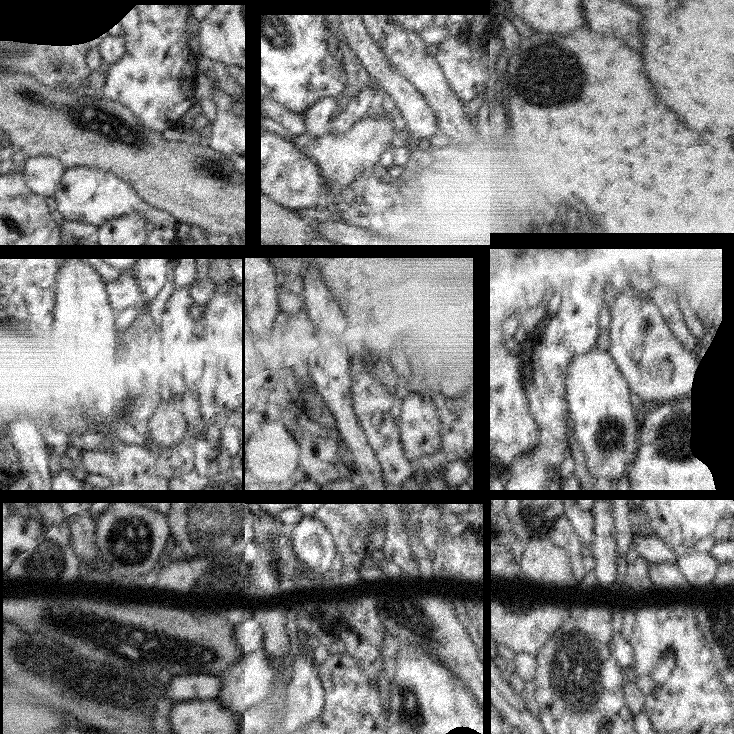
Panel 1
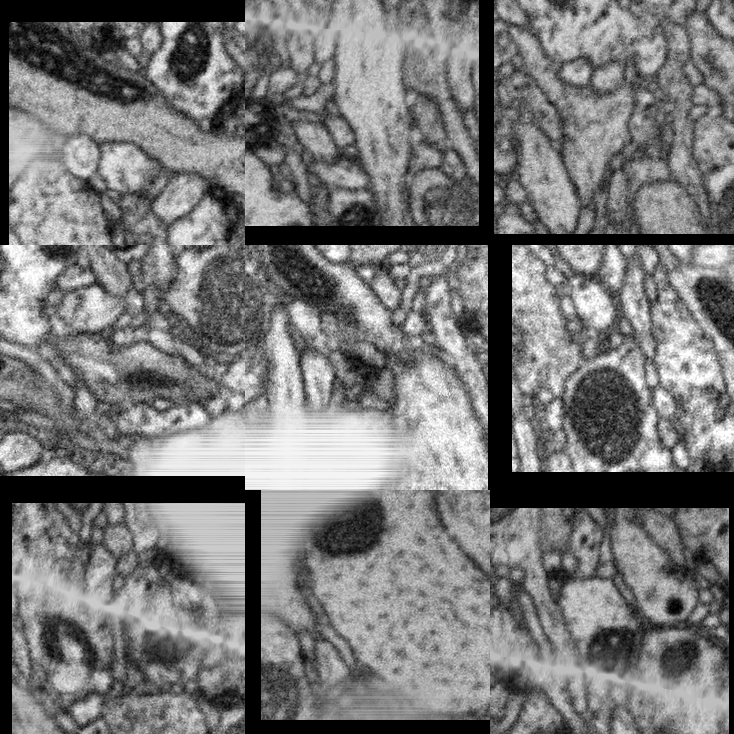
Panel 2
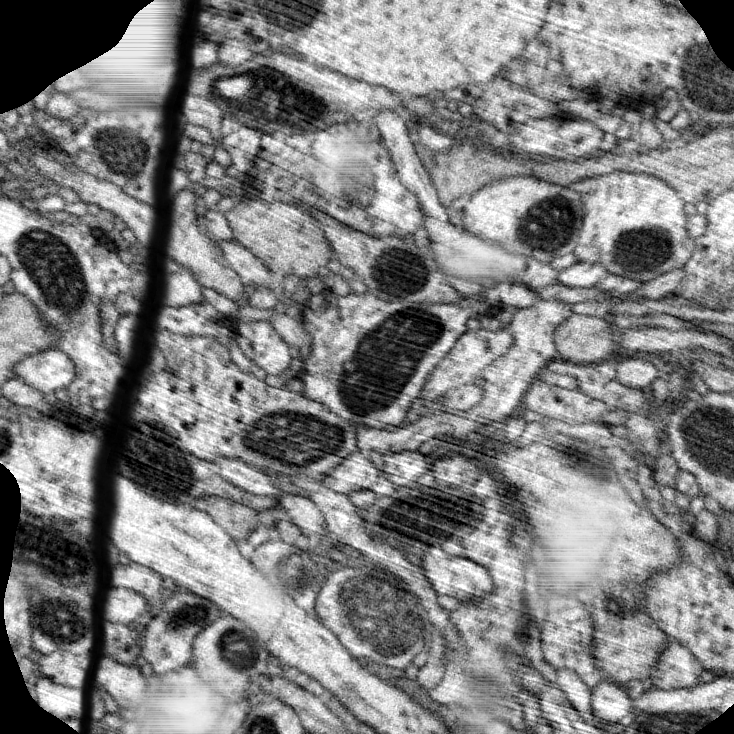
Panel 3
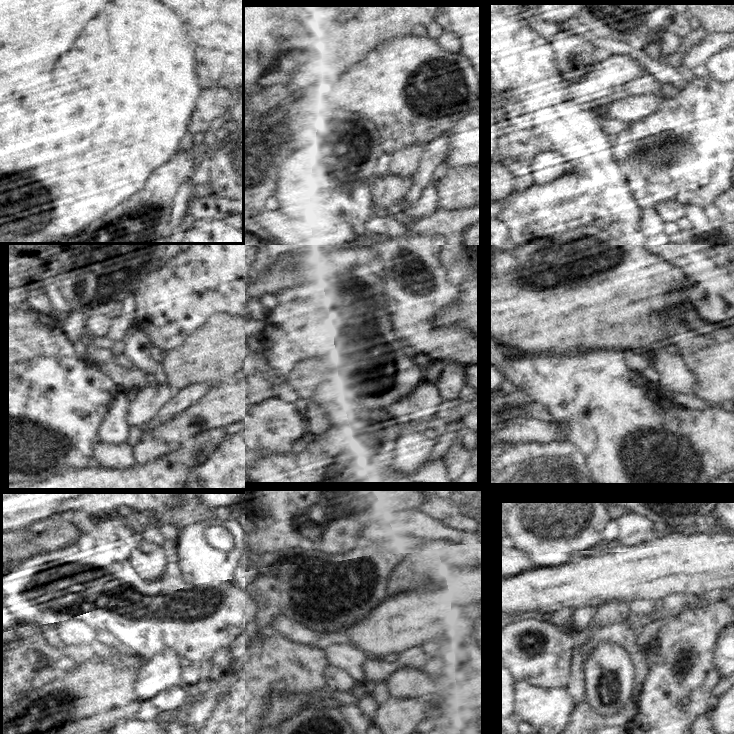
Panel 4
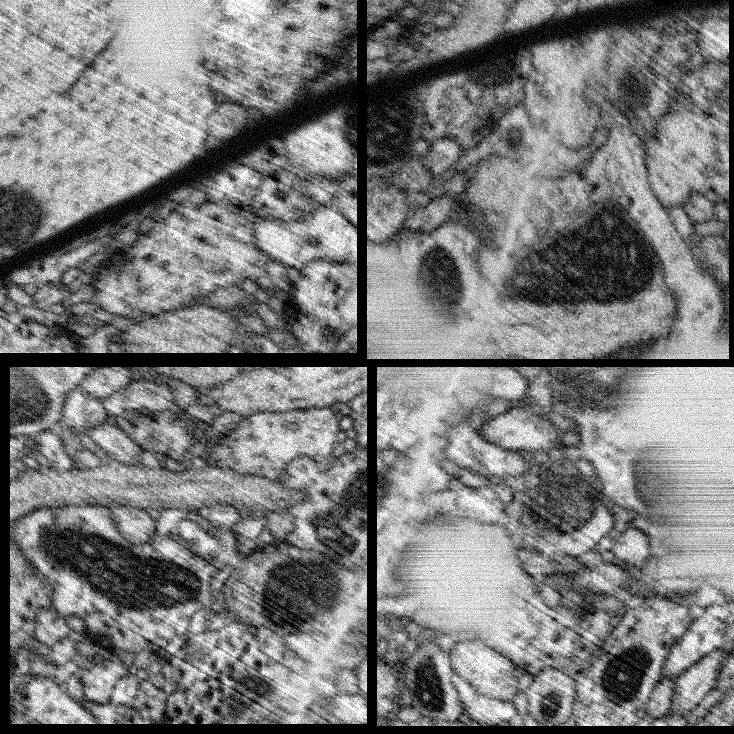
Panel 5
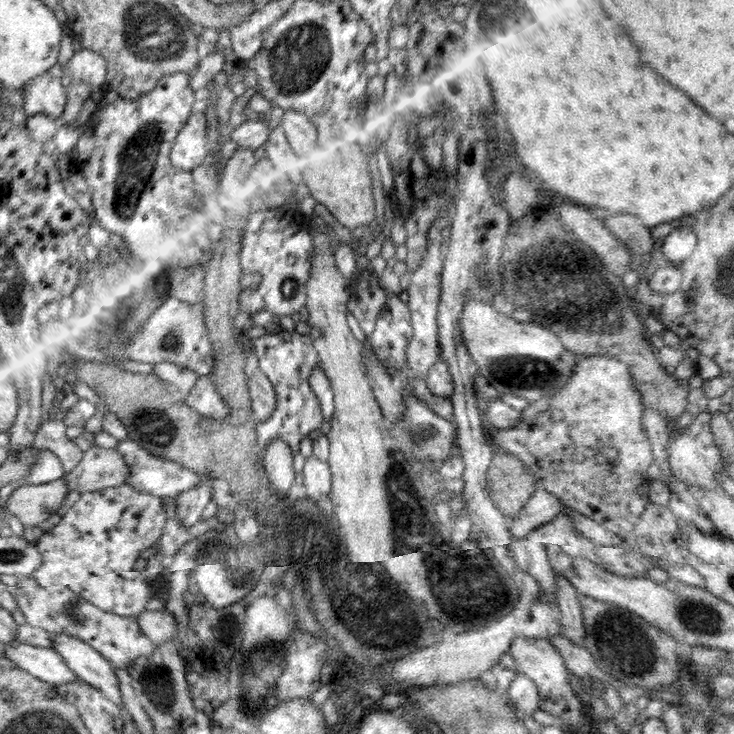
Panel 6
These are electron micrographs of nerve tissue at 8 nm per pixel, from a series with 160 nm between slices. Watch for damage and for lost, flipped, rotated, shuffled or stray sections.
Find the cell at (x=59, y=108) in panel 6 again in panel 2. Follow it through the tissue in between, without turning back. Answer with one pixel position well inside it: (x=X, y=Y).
(x=126, y=168)

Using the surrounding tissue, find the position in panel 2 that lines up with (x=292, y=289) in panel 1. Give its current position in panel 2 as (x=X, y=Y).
(x=599, y=223)

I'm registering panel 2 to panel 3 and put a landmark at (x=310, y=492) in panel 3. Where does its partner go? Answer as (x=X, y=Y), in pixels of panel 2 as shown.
(x=25, y=692)

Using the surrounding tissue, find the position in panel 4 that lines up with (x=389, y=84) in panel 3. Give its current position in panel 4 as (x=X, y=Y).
(x=151, y=167)

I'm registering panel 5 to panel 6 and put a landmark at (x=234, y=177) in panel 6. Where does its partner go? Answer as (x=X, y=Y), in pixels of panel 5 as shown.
(x=156, y=473)

